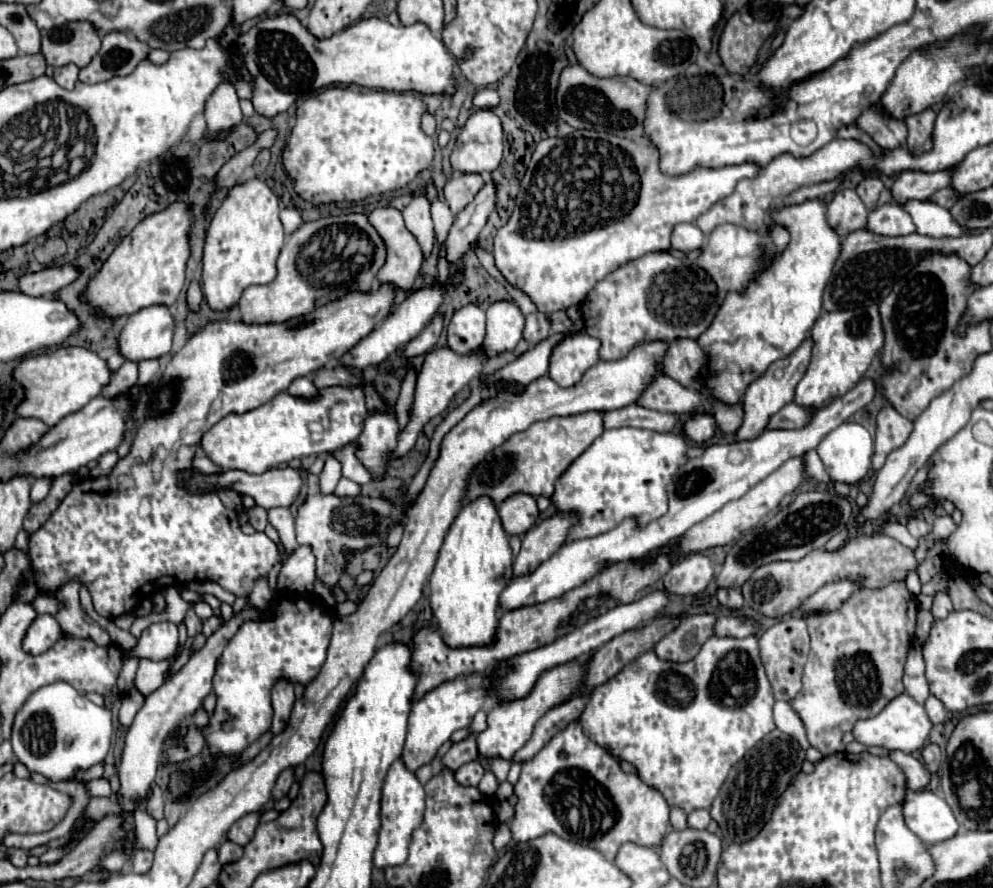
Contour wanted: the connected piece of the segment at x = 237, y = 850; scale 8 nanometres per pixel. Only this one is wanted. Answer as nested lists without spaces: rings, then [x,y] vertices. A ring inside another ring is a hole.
[[[225,840],[221,846],[219,846],[219,862],[221,864],[229,864],[229,862],[235,862],[243,856],[243,848]]]

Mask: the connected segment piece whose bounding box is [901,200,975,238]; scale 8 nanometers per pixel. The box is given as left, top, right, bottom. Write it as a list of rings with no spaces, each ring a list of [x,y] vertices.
[[[909,200],[909,204],[901,204],[901,206],[913,218],[913,224],[917,226],[917,234],[931,236],[931,238],[949,238],[949,236],[957,238],[975,232],[973,228],[965,228],[963,224],[959,224],[947,208],[941,208],[929,200],[925,202]]]

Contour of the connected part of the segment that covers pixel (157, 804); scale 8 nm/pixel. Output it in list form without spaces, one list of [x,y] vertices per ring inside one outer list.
[[[157,786],[153,788],[153,796],[147,800],[147,812],[155,820],[161,820],[163,818],[163,796],[161,796],[161,790]]]

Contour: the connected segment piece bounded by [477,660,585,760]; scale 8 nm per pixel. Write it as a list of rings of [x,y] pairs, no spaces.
[[[573,660],[567,662],[563,666],[557,666],[549,672],[543,672],[543,676],[537,680],[533,692],[523,698],[523,700],[515,700],[515,702],[499,702],[489,714],[487,714],[487,728],[483,732],[477,734],[477,750],[479,756],[499,756],[505,760],[511,760],[513,754],[531,738],[533,734],[533,726],[535,722],[555,704],[571,698],[575,692],[579,692],[581,688],[581,674],[583,674],[583,660]]]

